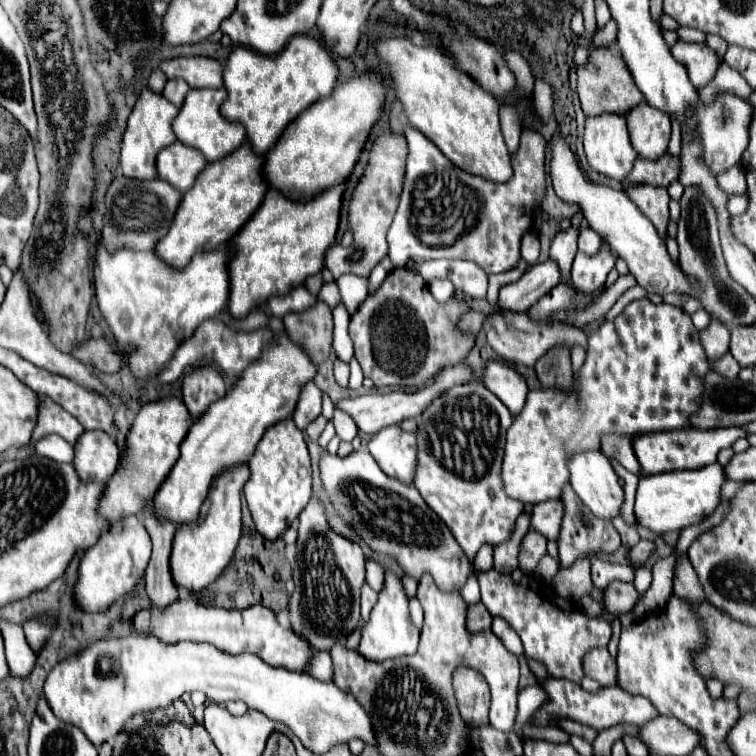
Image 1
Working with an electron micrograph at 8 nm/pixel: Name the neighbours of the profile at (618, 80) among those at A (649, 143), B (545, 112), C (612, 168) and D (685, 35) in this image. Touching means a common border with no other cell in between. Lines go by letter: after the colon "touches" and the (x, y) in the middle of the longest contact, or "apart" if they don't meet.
A: touches (633, 107)
B: apart
C: touches (606, 112)
D: apart

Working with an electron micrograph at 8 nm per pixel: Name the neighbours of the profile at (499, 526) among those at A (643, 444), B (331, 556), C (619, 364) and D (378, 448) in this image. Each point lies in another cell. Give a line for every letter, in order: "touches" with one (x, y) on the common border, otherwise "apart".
A: apart
B: apart
C: touches (502, 464)
D: touches (417, 458)

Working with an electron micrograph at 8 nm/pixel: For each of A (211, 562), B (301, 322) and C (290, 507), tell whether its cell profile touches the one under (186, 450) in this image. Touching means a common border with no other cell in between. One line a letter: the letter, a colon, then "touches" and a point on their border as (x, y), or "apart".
A: touches (207, 494)
B: touches (302, 349)
C: touches (263, 435)

